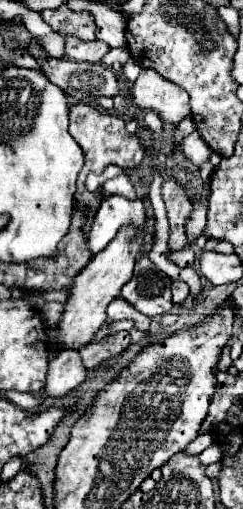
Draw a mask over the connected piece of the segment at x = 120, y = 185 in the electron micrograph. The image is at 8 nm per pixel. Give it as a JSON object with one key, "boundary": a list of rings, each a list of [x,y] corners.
{"boundary":[[[116,176],[116,178],[112,178],[112,180],[106,180],[106,182],[102,184],[102,188],[104,188],[106,196],[118,194],[118,196],[124,196],[124,198],[130,198],[130,200],[136,198],[134,186],[132,186],[132,182],[130,182],[128,176]]]}

